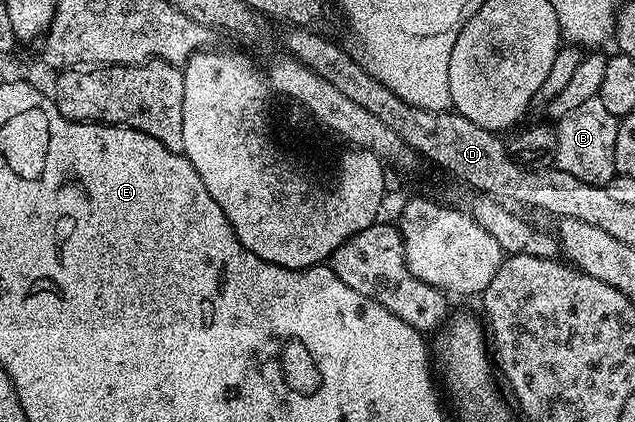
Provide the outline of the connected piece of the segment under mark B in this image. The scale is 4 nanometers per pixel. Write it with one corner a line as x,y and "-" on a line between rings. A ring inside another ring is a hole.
592,98
573,108
556,125
556,152
554,165
557,169
578,177
584,183
608,185
616,177
614,164
615,138
618,136
618,117
607,111
601,98

